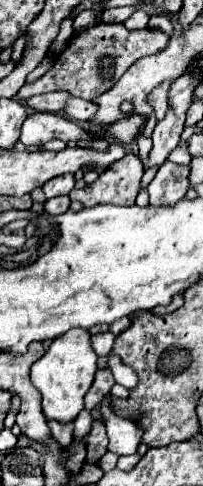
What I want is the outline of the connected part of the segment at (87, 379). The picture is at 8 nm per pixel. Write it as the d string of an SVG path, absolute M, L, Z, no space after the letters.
M69 330L61 338L55 338L41 360L37 360L31 368L33 386L43 396L43 414L47 420L57 420L61 424L73 422L79 412L85 408L83 398L93 384L97 372L97 354L91 348L87 330Z

